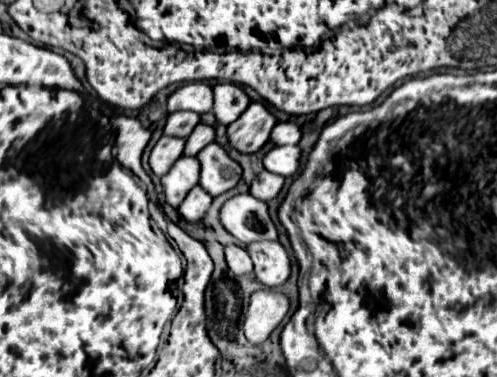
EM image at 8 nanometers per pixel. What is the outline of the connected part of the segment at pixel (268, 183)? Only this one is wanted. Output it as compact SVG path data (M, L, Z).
M263 170L249 186L249 192L259 198L259 200L271 200L279 194L279 190L283 188L283 182L285 178L279 176L279 174L273 174L273 172L267 172Z

